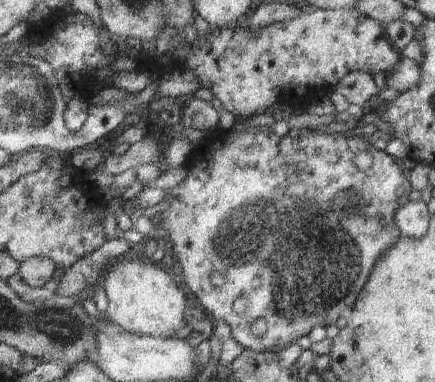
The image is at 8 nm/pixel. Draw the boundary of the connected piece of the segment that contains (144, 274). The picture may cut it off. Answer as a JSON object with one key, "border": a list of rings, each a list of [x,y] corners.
{"border":[[[142,256],[129,260],[118,258],[108,270],[102,287],[108,300],[106,315],[132,334],[164,337],[186,326],[185,314],[188,304],[174,278]]]}

